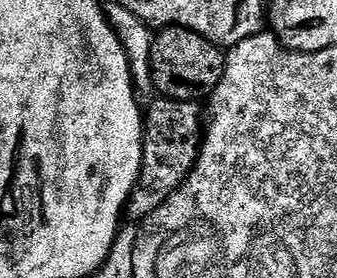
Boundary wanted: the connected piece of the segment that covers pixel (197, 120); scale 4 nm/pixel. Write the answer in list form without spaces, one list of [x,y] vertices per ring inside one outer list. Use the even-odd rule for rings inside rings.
[[[157,97],[143,115],[145,136],[143,137],[143,161],[137,184],[129,201],[125,204],[125,215],[128,218],[144,221],[163,205],[187,181],[201,155],[203,138],[203,107],[197,101],[179,101]]]

